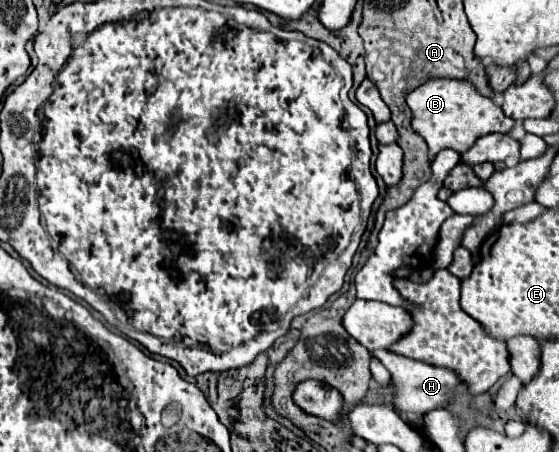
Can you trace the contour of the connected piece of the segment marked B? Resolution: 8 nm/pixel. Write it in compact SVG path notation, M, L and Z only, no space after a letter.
M431 80L407 96L407 106L413 112L413 130L425 138L431 160L441 148L455 148L463 154L481 136L491 132L511 132L515 126L515 120L505 116L501 106L491 98L477 94L473 84L465 80Z

